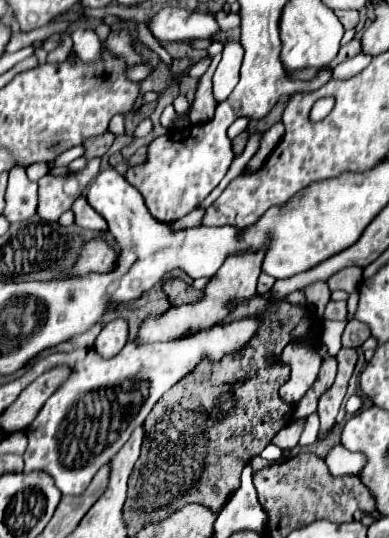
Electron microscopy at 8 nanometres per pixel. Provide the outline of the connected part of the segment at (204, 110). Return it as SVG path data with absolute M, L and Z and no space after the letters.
M216 56L216 58L212 60L210 68L208 68L208 70L204 72L204 76L198 80L196 100L194 100L192 108L190 108L190 114L194 114L194 116L190 116L190 122L192 122L192 124L204 124L204 122L212 120L212 116L214 116L218 102L216 102L216 98L214 98L214 94L212 94L212 74L214 74L214 70L216 70L216 66L218 66L218 60L220 60L220 56Z

